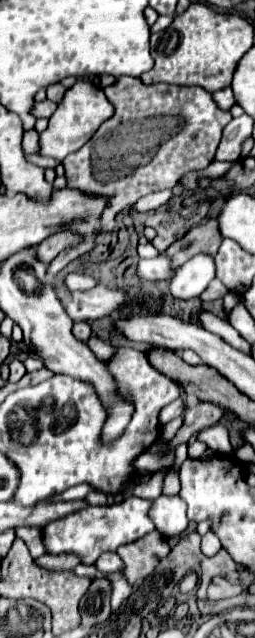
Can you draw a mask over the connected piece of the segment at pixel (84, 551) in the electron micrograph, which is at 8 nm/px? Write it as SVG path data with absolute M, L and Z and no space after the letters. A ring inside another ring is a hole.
M127 498L121 504L93 506L93 512L81 512L49 522L43 528L43 544L49 552L69 552L81 558L81 563L95 564L105 550L117 550L121 544L139 540L141 536L153 532L153 522L149 520L151 500Z

